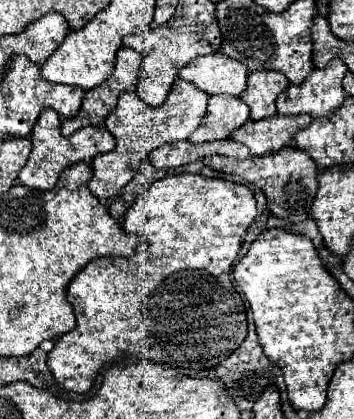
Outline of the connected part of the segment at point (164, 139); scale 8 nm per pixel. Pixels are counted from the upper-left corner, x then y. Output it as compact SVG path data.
M184 79L174 81L168 99L160 107L146 105L132 91L122 91L116 109L106 119L106 129L116 139L116 149L94 157L92 161L94 175L88 183L88 189L100 199L110 199L118 195L120 189L136 177L140 163L148 159L148 155L156 147L162 147L172 141L186 141L200 127L202 117L206 113L206 103L208 103L208 95Z

